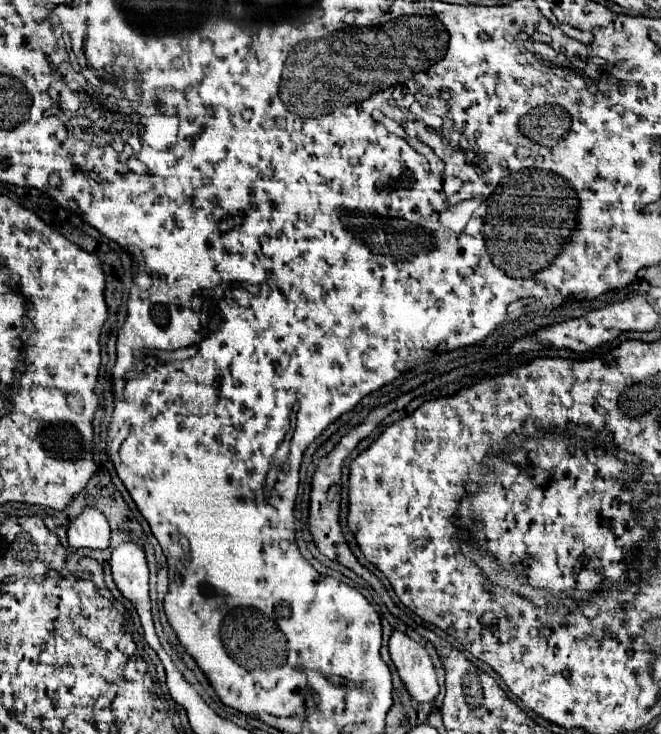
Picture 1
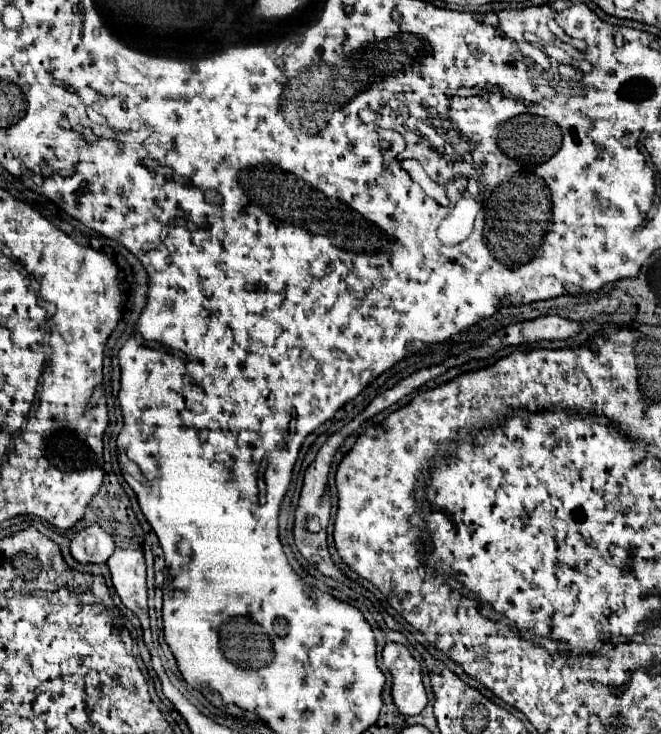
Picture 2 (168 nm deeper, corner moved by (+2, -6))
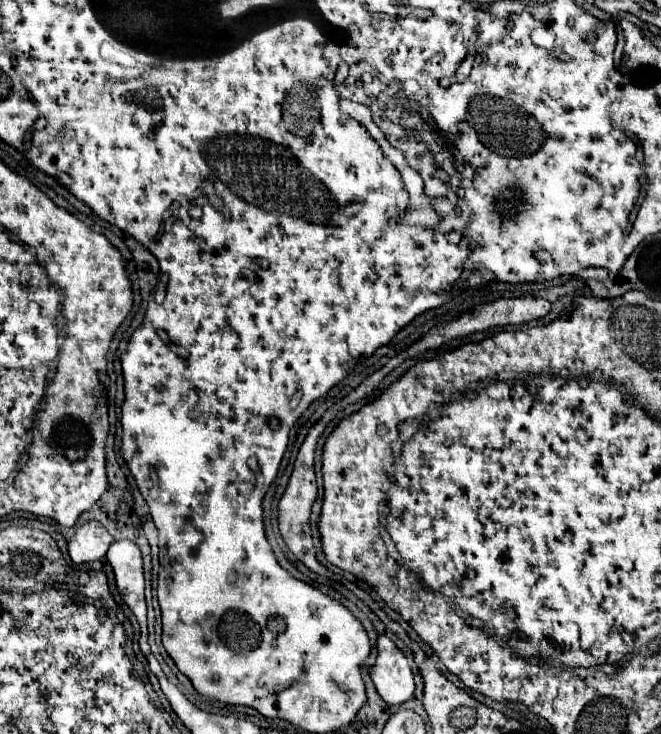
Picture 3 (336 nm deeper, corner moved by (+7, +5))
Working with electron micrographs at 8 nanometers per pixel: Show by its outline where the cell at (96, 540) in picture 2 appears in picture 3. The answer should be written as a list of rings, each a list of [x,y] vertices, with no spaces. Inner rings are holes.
[[[91,520],[79,526],[75,536],[69,540],[69,556],[75,564],[95,562],[107,554],[111,544],[113,536],[99,522]]]

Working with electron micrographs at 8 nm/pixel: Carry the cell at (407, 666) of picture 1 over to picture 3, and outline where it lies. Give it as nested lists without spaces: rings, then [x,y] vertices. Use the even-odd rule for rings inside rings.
[[[387,636],[377,640],[377,660],[371,666],[371,680],[387,704],[403,704],[413,696],[415,682],[405,654]]]

